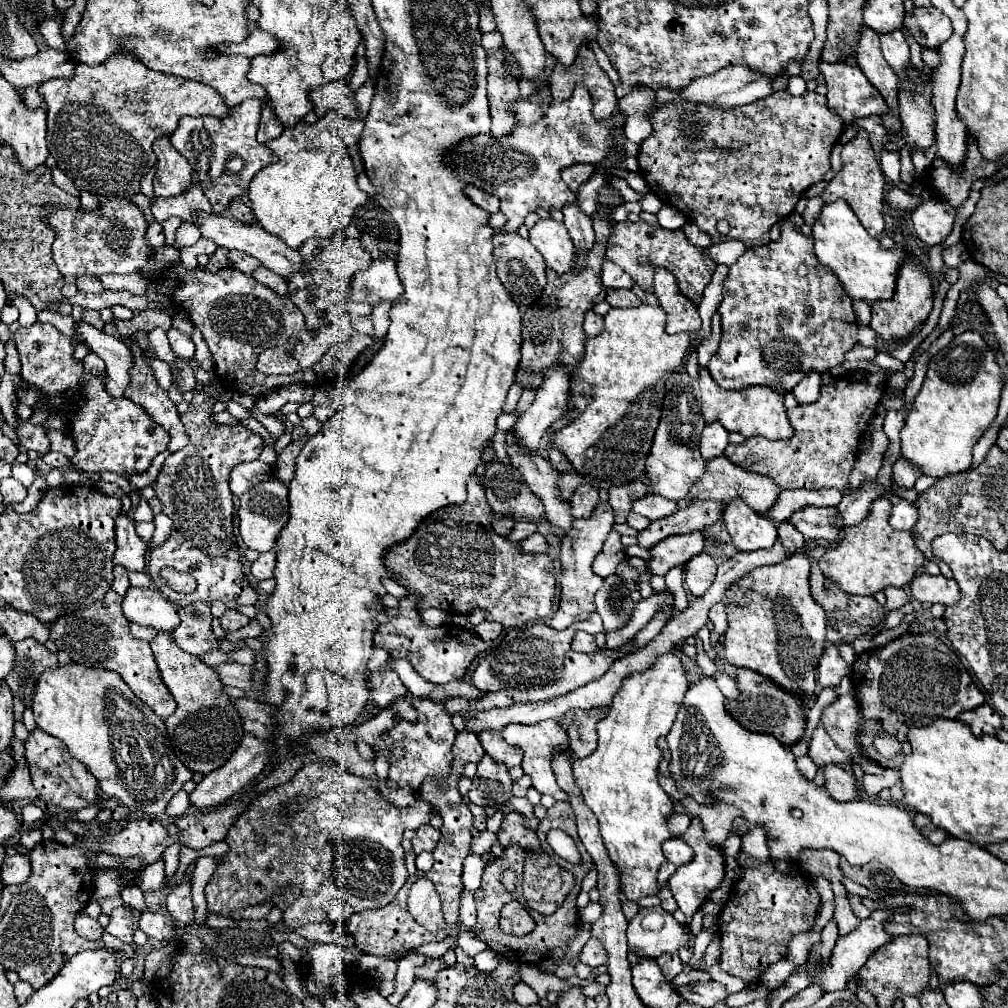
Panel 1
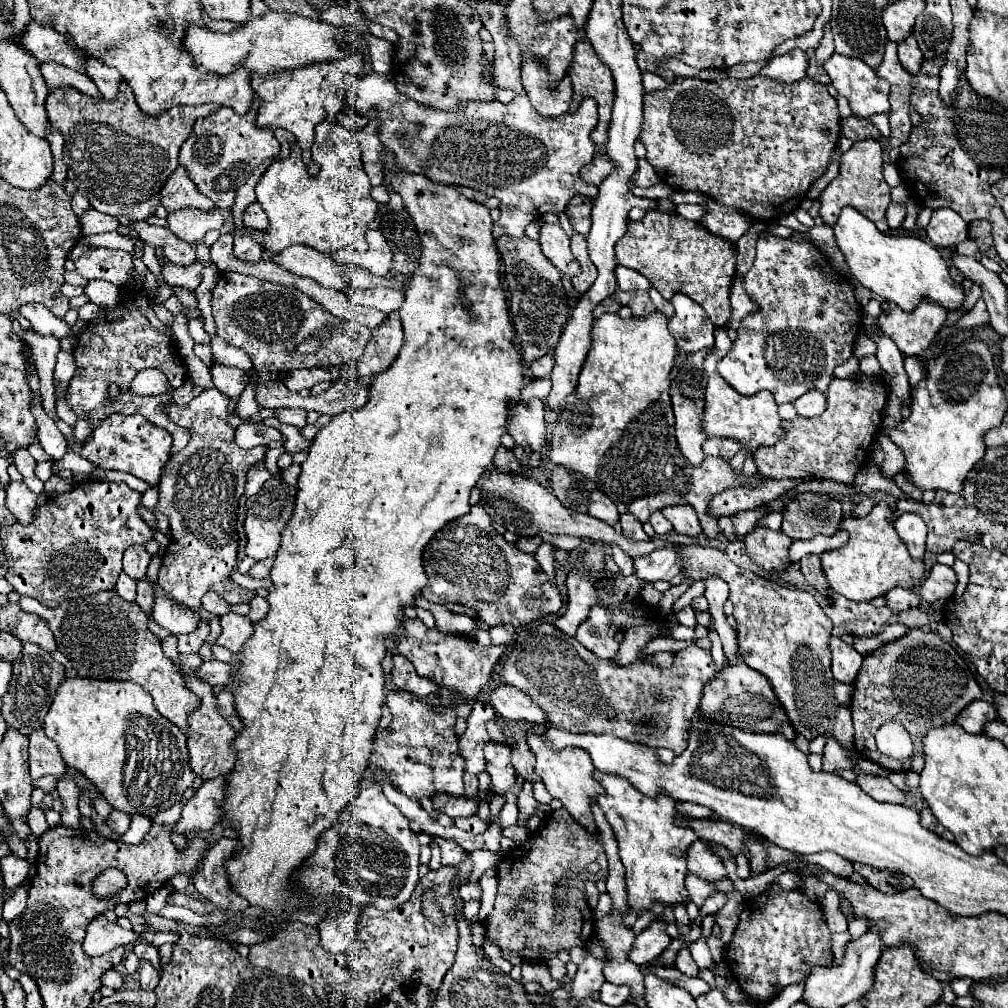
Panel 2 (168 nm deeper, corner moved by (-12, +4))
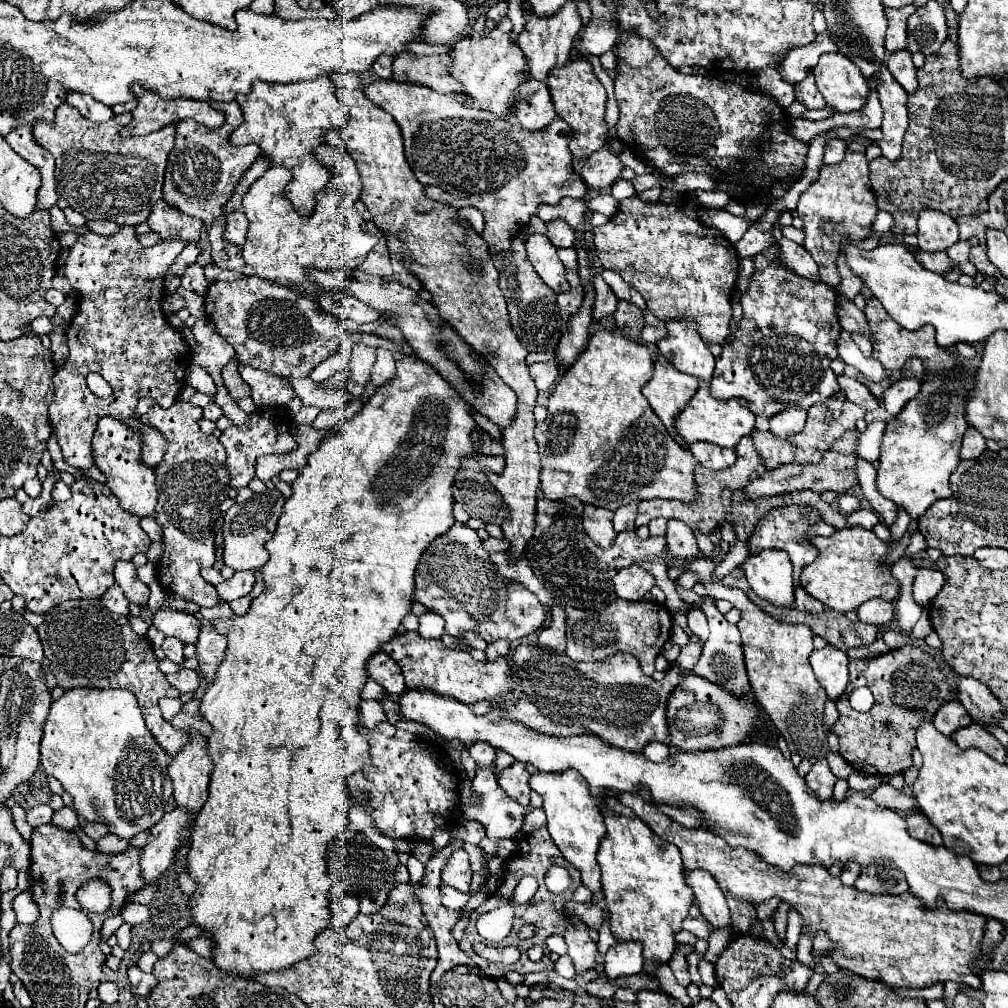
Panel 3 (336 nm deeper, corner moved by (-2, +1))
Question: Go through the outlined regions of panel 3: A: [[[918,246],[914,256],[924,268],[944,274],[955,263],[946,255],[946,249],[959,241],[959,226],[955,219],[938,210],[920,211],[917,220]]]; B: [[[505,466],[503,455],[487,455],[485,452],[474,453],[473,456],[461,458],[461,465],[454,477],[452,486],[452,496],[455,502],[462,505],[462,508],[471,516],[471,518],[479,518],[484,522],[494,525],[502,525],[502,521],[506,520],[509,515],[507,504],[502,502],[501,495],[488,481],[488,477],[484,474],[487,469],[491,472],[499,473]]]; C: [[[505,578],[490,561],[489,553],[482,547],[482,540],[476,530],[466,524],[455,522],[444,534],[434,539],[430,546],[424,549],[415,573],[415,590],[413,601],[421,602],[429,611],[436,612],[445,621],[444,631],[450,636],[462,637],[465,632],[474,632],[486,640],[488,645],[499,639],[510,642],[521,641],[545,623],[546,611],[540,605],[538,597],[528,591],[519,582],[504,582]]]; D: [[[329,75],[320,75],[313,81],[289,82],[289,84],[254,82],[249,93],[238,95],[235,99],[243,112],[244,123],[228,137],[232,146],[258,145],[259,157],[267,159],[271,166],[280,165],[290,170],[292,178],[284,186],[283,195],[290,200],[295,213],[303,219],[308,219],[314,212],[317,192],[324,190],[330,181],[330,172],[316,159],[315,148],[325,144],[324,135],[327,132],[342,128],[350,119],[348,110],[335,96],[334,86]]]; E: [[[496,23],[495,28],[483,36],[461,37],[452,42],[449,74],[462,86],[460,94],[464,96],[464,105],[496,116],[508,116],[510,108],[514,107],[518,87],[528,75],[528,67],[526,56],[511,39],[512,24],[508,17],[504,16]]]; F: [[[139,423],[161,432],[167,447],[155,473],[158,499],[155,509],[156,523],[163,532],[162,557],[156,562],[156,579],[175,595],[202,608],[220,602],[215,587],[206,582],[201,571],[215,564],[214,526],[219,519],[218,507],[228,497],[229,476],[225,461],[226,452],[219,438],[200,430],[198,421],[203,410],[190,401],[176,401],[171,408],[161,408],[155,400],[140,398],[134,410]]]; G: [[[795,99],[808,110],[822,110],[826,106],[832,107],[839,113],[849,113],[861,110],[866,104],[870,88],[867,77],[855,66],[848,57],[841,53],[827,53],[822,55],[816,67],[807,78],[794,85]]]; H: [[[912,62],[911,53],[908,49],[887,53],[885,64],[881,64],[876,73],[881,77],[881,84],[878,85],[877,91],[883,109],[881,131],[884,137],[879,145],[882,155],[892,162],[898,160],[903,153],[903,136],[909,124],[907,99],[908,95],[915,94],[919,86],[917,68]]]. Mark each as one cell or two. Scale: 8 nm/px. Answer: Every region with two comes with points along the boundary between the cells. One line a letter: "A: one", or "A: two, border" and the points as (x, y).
A: two, border (916, 249), (919, 248), (933, 252), (938, 250), (944, 251)
B: one
C: one
D: one
E: one
F: one
G: two, border (811, 72), (817, 90), (827, 105)
H: two, border (885, 64), (891, 75), (909, 94)

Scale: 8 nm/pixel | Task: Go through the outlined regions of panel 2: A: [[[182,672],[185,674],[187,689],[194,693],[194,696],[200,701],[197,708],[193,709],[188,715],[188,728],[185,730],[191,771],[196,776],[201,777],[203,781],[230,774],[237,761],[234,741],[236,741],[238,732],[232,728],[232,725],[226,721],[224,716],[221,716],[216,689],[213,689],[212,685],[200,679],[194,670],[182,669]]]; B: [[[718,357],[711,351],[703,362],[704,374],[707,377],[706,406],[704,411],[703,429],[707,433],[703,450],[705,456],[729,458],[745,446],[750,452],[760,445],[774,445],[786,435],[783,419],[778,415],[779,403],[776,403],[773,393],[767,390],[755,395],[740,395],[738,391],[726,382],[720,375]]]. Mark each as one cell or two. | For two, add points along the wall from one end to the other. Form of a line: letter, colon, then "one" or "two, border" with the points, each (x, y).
A: one
B: two, border (707, 437), (727, 436), (738, 440), (743, 445)

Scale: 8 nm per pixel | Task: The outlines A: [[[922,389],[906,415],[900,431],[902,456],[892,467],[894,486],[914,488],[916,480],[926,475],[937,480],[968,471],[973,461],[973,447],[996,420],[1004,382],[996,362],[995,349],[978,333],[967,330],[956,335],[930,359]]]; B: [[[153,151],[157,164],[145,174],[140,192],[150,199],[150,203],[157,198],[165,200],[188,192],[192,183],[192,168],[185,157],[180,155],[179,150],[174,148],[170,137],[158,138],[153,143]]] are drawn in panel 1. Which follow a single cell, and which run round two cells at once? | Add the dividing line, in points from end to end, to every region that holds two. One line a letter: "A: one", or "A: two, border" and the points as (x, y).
A: two, border (902, 456), (913, 465), (923, 474)
B: two, border (155, 168), (152, 175), (152, 187), (153, 193), (157, 197)

